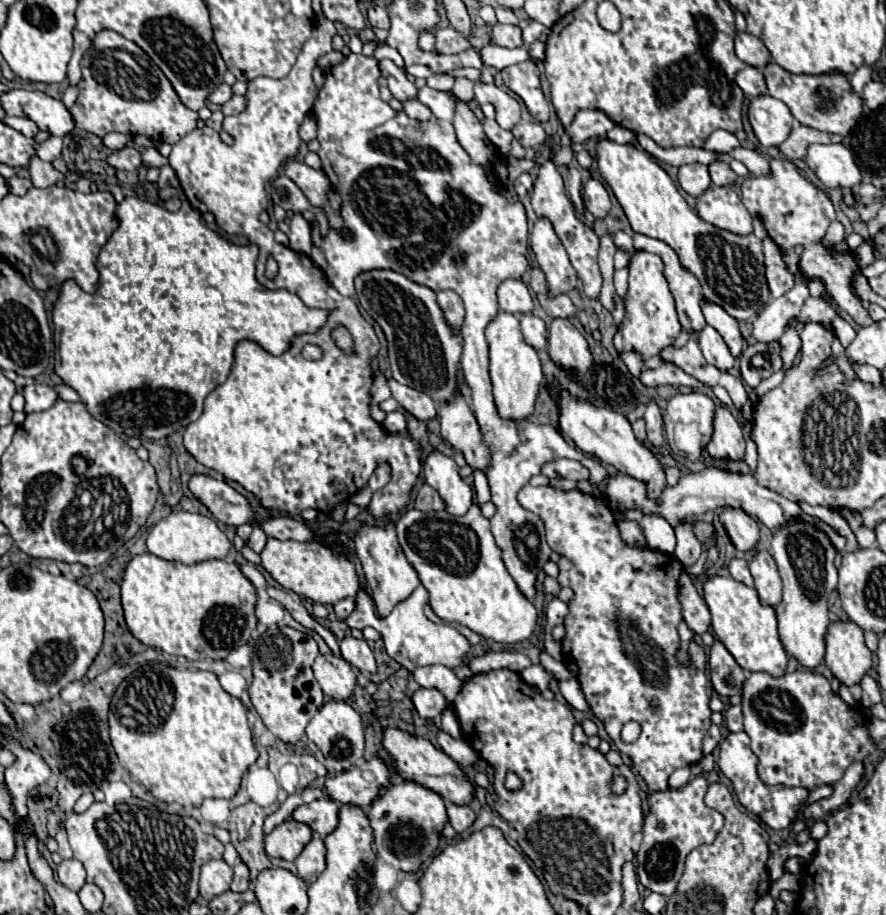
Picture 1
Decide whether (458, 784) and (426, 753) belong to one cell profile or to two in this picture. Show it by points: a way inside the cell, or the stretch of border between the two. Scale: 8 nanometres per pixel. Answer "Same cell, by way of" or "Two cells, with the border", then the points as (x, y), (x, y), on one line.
Same cell, by way of (459, 777)

